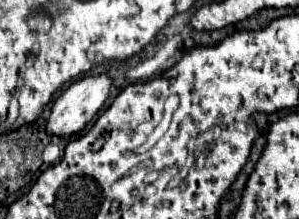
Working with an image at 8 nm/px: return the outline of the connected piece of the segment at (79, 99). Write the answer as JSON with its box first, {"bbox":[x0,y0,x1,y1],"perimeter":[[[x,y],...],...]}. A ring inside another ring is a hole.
{"bbox":[46,75,110,137],"perimeter":[[[96,75],[74,81],[52,105],[46,121],[46,133],[54,137],[72,137],[100,111],[110,93],[110,77]]]}

